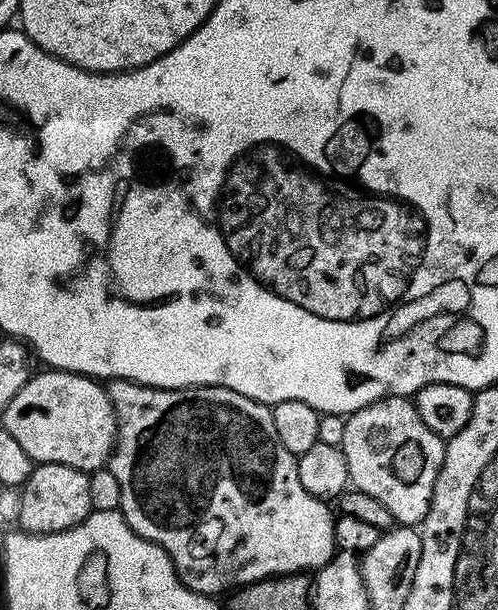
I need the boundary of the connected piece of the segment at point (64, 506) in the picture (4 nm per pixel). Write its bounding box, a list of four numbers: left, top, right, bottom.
[16,464,93,536]

